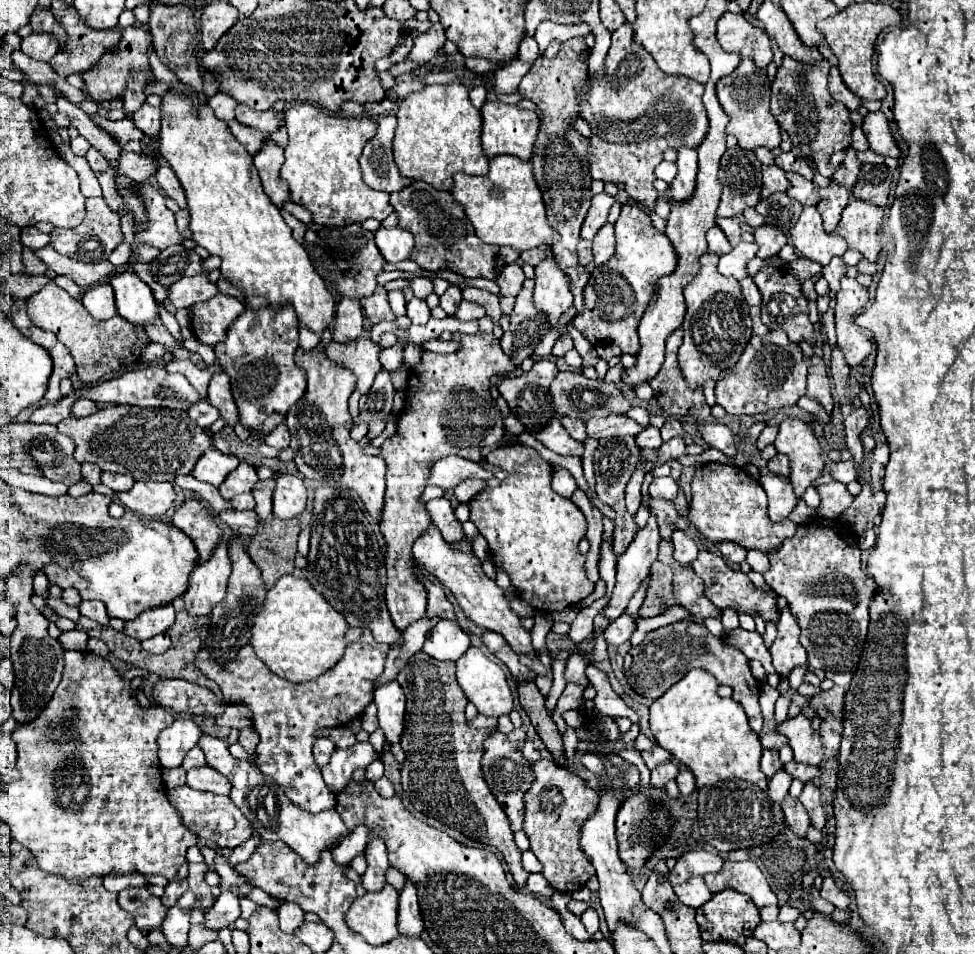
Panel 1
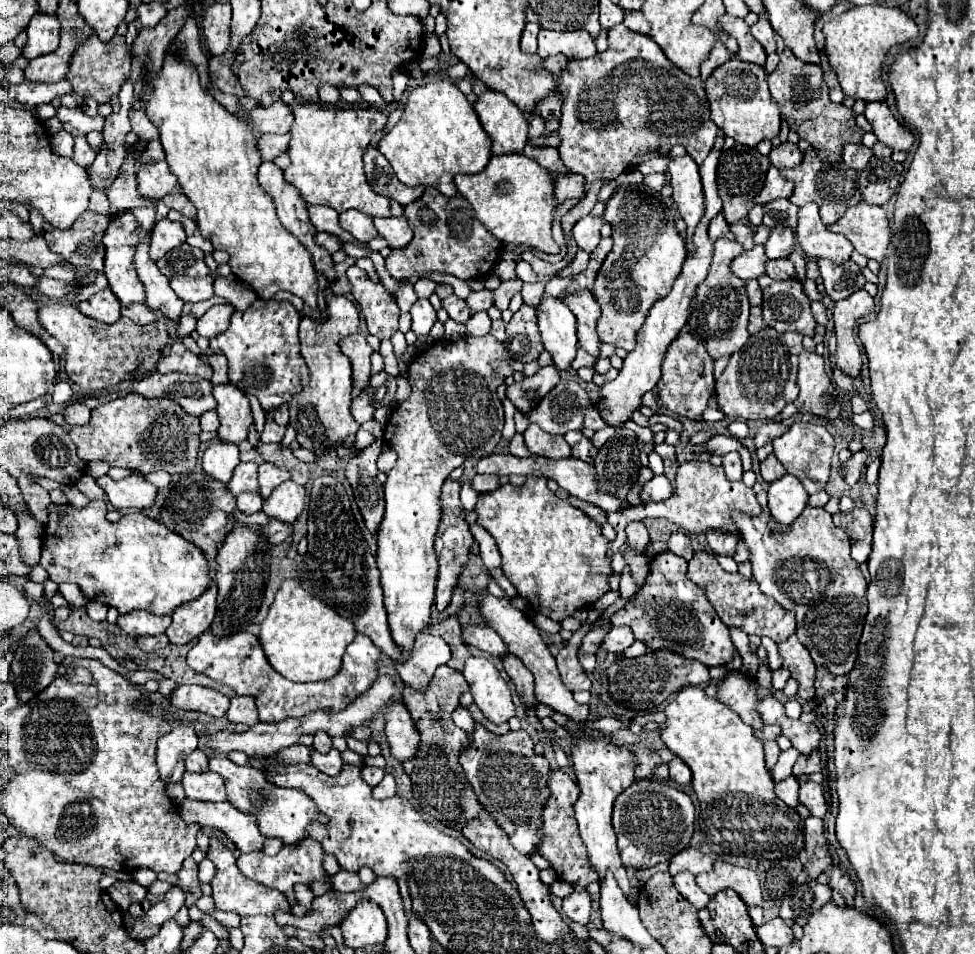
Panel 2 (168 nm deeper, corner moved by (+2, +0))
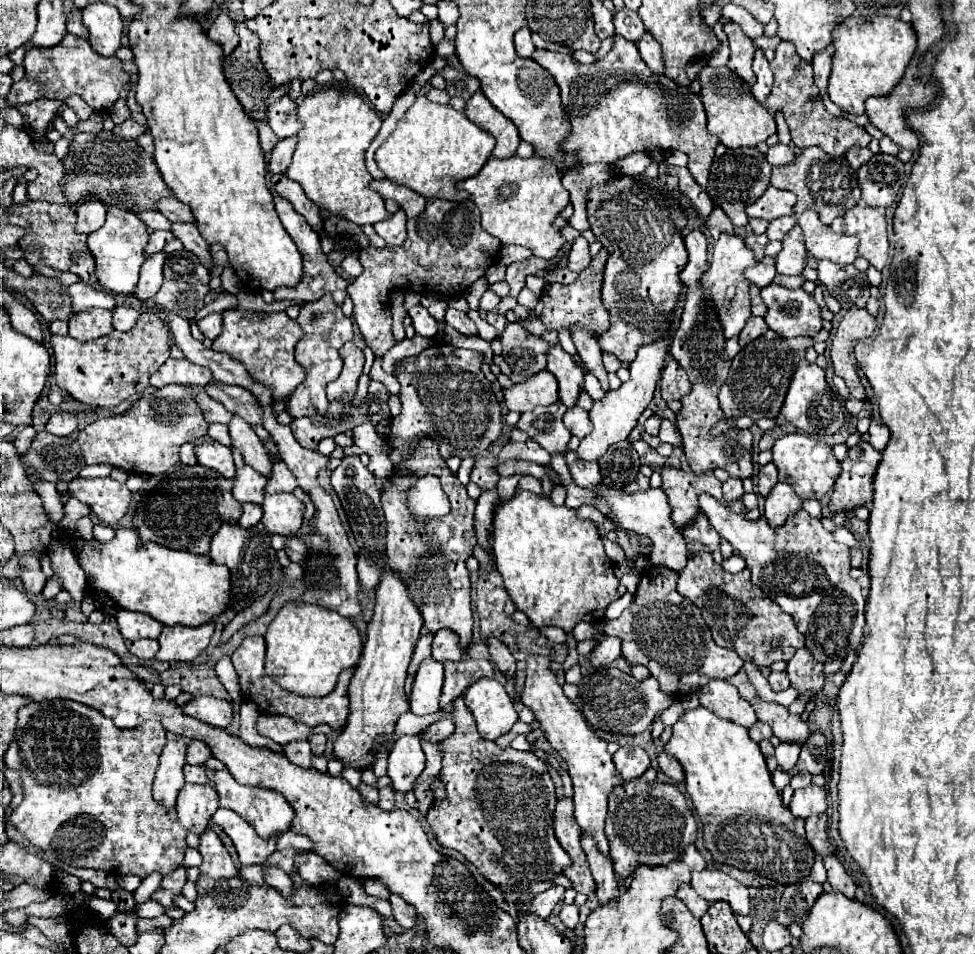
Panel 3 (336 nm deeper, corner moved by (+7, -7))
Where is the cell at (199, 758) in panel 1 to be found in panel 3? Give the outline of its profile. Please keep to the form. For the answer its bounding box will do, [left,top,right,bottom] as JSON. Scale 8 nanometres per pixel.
[185,765,209,783]

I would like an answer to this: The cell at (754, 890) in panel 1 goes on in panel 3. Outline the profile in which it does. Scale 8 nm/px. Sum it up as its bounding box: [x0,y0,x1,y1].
[691,869,749,915]

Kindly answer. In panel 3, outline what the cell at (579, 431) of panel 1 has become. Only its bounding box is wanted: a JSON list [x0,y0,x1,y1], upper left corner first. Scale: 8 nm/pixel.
[565,451,601,489]

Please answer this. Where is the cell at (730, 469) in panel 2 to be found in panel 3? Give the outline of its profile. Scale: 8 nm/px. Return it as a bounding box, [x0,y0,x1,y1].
[723,477,745,503]

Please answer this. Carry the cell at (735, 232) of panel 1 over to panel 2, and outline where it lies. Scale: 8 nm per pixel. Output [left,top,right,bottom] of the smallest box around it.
[730,224,754,250]

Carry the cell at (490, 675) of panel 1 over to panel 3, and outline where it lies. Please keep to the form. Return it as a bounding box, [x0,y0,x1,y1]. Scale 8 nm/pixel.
[465,679,517,741]

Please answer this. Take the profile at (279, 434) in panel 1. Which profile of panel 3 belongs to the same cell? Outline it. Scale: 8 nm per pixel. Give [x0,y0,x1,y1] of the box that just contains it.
[205,381,261,425]

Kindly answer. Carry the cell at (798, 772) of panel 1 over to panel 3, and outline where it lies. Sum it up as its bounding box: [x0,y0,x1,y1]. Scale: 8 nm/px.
[789,731,831,777]

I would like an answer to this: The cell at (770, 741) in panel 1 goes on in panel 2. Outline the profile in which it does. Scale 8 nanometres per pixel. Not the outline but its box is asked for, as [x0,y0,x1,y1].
[756,724,780,742]

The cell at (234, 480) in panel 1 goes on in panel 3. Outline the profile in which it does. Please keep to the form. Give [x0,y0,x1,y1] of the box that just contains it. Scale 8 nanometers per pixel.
[233,465,267,503]

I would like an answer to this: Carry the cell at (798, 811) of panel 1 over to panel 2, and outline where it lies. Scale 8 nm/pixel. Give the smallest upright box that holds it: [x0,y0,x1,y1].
[776,776,798,810]

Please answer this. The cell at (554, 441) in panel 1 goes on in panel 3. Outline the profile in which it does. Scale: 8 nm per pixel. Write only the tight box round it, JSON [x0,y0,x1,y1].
[497,439,551,465]

